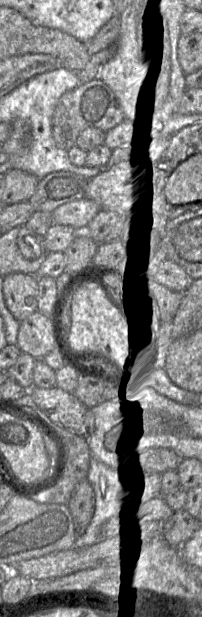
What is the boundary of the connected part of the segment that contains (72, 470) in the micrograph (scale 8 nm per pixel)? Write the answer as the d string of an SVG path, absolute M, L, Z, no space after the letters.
M30 390L17 403L31 407L46 420L60 435L65 446L66 461L63 474L58 483L48 490L42 491L34 500L45 504L68 505L77 484L87 478L90 466L91 450L83 434L76 434L64 426L52 421L35 403Z

